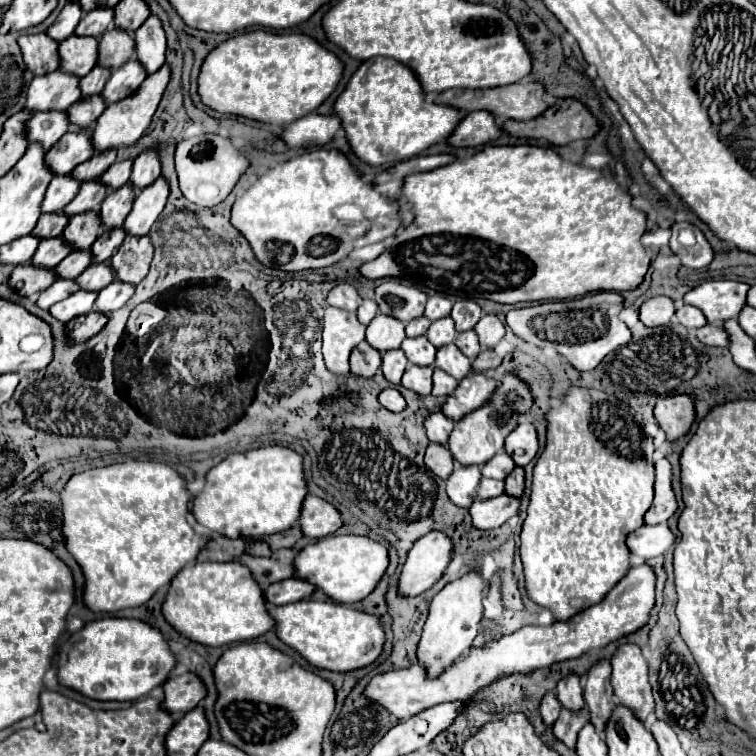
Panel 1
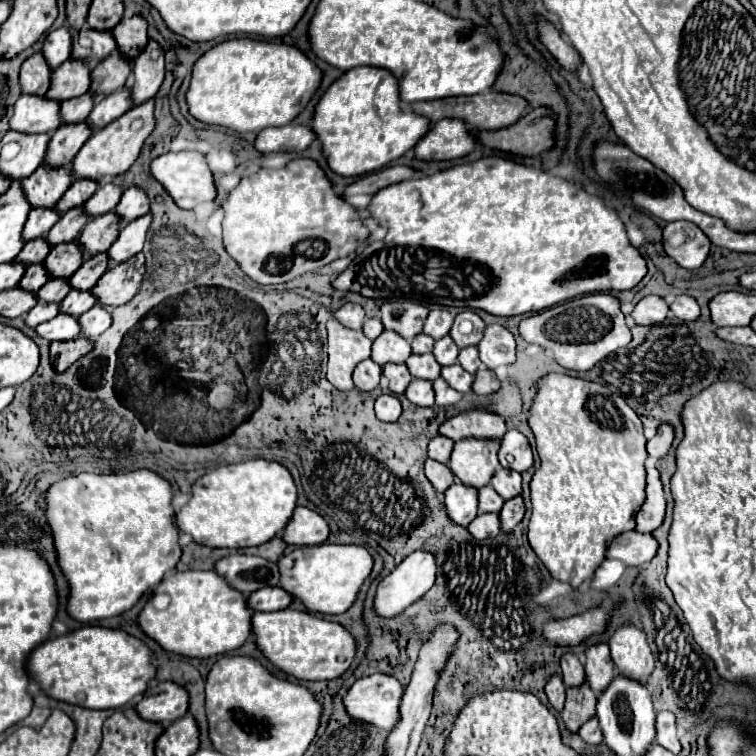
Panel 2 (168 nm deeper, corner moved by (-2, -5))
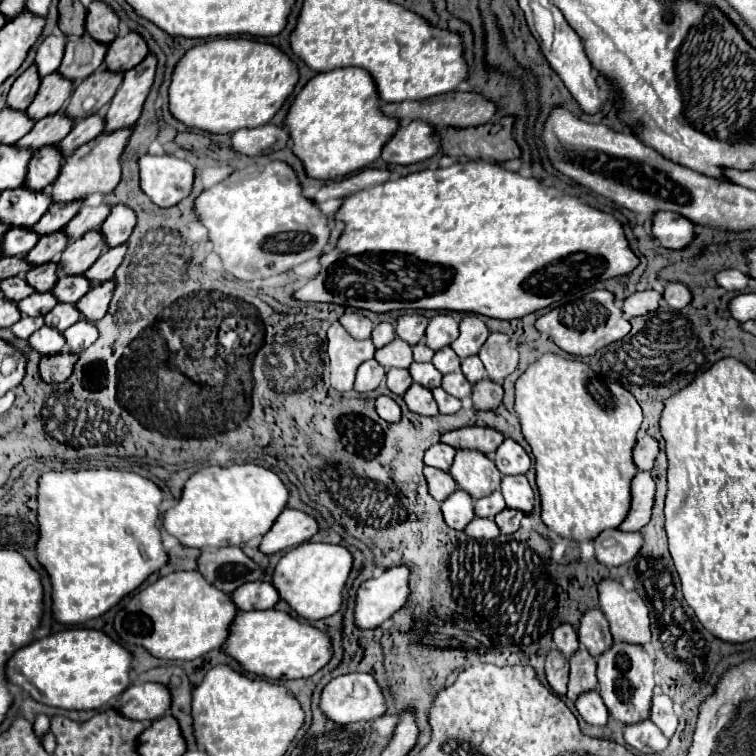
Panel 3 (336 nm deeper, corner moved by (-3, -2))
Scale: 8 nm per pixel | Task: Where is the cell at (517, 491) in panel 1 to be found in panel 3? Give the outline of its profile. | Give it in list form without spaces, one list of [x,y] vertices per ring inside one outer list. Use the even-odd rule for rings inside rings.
[[[504,508],[496,518],[494,522],[498,524],[500,532],[502,534],[514,534],[518,528],[520,528],[520,520],[524,518],[524,514],[520,510],[510,510],[510,508]]]

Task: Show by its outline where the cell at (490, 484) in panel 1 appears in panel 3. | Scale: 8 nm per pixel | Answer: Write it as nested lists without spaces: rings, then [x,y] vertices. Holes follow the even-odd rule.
[[[494,492],[494,494],[474,502],[474,514],[480,518],[494,518],[504,508],[506,508],[506,504],[504,504],[504,498],[500,492]]]

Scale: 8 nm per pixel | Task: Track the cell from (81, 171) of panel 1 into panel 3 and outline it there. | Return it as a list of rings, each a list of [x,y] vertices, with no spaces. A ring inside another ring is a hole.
[[[72,202],[72,204],[52,204],[52,208],[48,208],[48,212],[30,228],[32,232],[36,232],[38,236],[44,234],[54,234],[60,232],[78,212],[78,208],[82,206],[82,202]]]

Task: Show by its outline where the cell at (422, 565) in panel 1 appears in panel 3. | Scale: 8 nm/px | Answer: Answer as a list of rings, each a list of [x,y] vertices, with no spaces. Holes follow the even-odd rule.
[[[396,566],[366,580],[356,590],[354,624],[358,630],[372,630],[386,622],[408,598],[408,568]]]

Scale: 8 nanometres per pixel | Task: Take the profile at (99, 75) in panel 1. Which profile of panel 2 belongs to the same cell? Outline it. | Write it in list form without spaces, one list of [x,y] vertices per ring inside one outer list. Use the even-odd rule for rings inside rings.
[[[91,91],[75,97],[75,99],[67,99],[61,103],[61,123],[79,123],[85,121],[91,113],[95,105],[95,95],[91,95]]]

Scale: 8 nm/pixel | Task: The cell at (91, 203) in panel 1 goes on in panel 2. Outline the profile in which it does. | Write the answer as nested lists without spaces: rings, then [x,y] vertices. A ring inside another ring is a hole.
[[[75,207],[75,211],[67,211],[67,215],[61,215],[61,219],[53,225],[53,229],[47,235],[47,241],[51,245],[59,245],[59,243],[77,239],[77,235],[83,231],[83,227],[89,219],[91,217],[87,215],[87,211],[83,207]]]

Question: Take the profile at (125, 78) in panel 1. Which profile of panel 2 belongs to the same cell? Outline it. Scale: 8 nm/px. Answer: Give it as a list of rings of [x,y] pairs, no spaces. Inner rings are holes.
[[[123,87],[115,93],[99,99],[99,103],[93,107],[91,115],[87,117],[87,121],[93,129],[99,129],[99,127],[105,127],[107,123],[111,123],[113,119],[121,117],[129,109],[131,109],[131,89]]]

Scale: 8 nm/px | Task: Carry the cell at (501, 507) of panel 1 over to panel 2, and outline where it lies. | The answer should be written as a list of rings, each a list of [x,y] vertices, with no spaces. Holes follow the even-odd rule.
[[[481,513],[469,523],[467,529],[475,539],[495,537],[501,531],[499,529],[499,513]]]

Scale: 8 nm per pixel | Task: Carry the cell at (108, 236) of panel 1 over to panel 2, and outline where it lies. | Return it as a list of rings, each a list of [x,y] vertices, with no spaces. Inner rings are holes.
[[[105,253],[93,255],[91,259],[87,259],[77,269],[77,273],[71,275],[71,287],[73,289],[81,289],[81,291],[89,291],[91,287],[95,287],[95,283],[107,271],[107,267],[109,267],[109,259],[107,259]]]

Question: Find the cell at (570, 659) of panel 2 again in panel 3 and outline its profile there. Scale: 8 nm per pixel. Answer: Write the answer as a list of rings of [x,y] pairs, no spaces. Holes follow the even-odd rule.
[[[560,624],[554,630],[554,646],[564,654],[572,656],[578,650],[578,634],[572,624]]]

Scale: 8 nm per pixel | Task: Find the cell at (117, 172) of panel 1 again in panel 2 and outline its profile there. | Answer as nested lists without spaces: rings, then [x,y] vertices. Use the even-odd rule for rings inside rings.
[[[115,183],[101,185],[101,187],[95,191],[95,195],[93,195],[83,207],[87,209],[87,213],[89,213],[91,217],[99,217],[99,215],[109,213],[109,211],[113,211],[113,209],[117,207],[117,203],[119,203],[119,199],[121,199],[121,193],[123,193],[123,189],[121,189],[119,185],[115,185]]]

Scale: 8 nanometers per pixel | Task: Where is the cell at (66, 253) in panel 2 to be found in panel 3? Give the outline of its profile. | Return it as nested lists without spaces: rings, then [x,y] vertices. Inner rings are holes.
[[[56,262],[42,264],[42,266],[36,266],[36,268],[30,268],[28,274],[26,274],[26,280],[28,280],[28,284],[32,284],[32,288],[36,292],[52,292],[52,288],[58,280],[56,270],[58,270]]]

